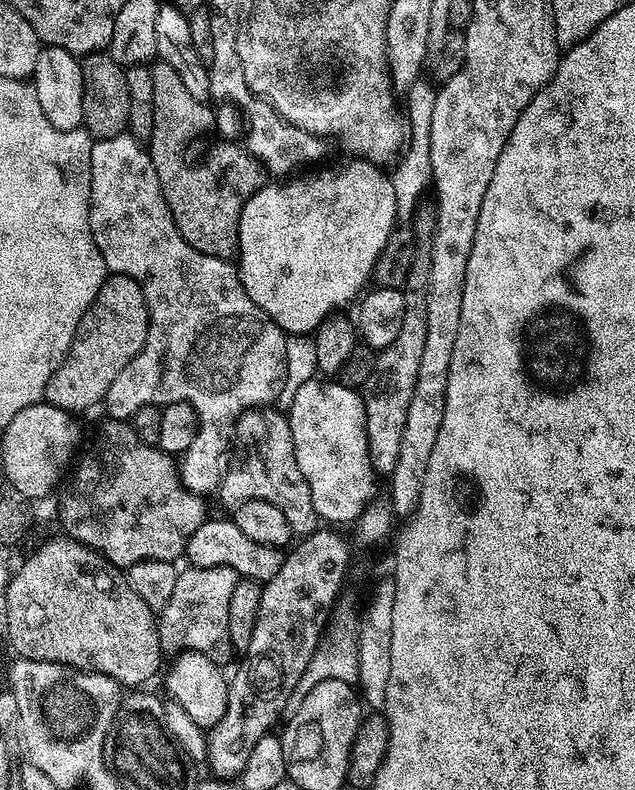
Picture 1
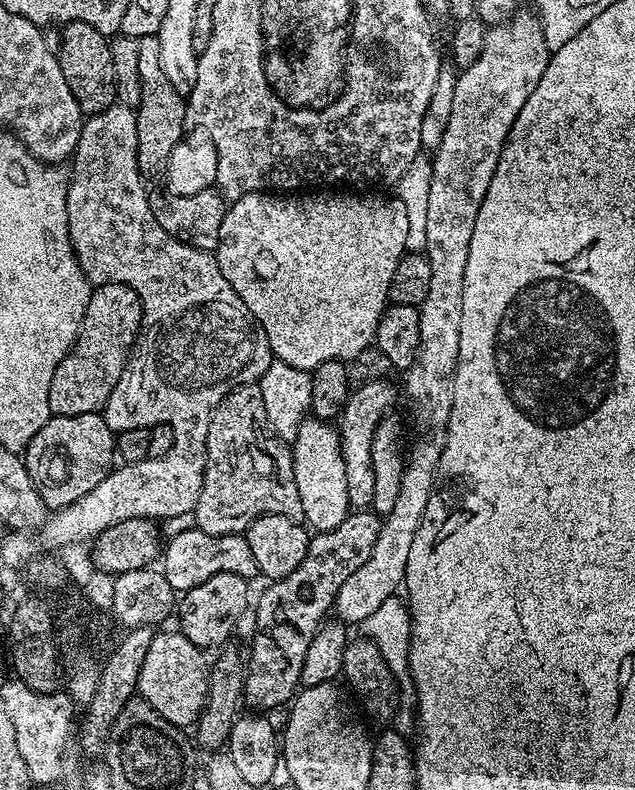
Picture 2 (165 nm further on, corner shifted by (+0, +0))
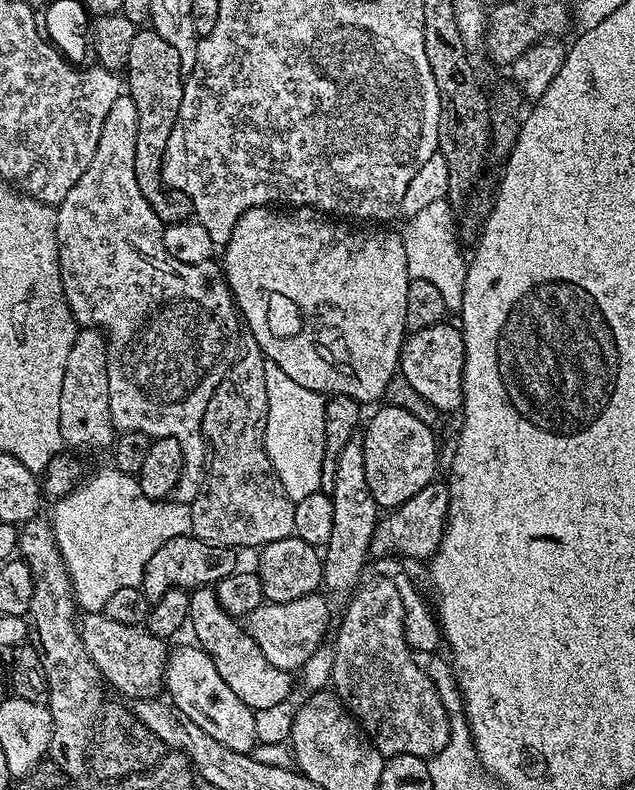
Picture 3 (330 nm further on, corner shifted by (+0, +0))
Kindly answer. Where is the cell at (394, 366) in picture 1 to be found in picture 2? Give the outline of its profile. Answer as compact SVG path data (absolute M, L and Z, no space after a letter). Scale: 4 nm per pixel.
M391 379L375 380L353 387L346 406L340 411L338 427L342 460L346 462L346 498L356 510L367 509L374 502L374 467L371 446L374 443L375 430L393 410L396 404L398 388L391 384Z

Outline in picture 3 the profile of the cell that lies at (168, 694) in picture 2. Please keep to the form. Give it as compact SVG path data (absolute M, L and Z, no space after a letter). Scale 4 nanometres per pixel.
M84 612L79 617L78 627L82 646L100 672L100 679L124 696L134 700L146 700L161 695L164 688L164 667L168 665L170 648L163 639L155 637L143 627L123 624L108 619L101 612Z

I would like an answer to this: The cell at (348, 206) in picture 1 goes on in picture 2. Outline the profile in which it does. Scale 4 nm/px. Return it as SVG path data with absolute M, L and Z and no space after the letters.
M316 190L313 196L308 194L273 194L267 192L251 192L242 198L231 201L227 205L222 218L222 230L214 249L218 266L222 270L222 278L234 286L234 294L242 298L242 302L250 310L257 324L266 330L266 338L272 347L273 357L279 363L289 364L303 372L311 372L313 368L322 366L322 362L343 360L351 362L373 347L378 330L378 322L390 301L390 282L394 278L394 270L398 270L400 257L406 252L406 238L409 223L406 220L406 208L395 194L389 196L351 196L348 190Z

